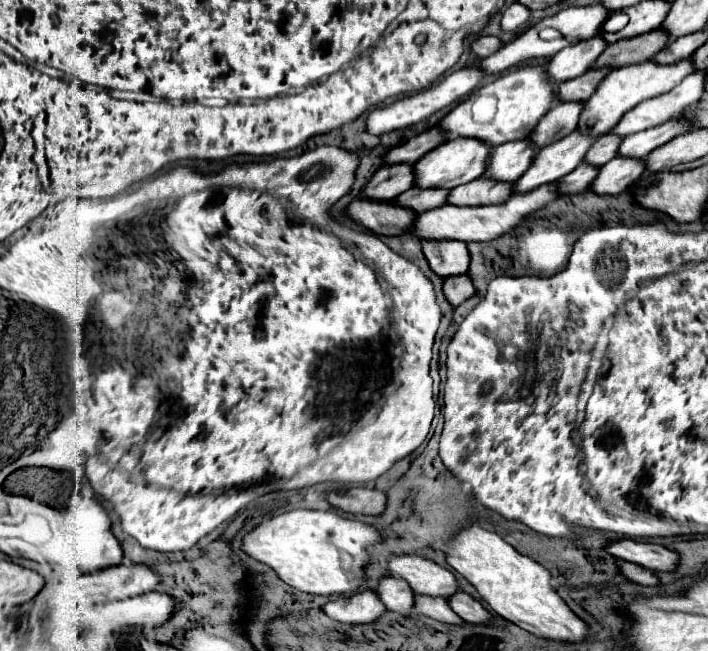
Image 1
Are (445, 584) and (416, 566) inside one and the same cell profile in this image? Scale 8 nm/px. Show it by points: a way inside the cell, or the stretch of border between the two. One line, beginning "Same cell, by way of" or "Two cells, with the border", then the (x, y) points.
Same cell, by way of (429, 575)

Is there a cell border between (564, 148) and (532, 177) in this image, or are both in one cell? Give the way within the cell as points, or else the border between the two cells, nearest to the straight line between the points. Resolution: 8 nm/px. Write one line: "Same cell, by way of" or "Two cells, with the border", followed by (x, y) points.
Same cell, by way of (551, 154)

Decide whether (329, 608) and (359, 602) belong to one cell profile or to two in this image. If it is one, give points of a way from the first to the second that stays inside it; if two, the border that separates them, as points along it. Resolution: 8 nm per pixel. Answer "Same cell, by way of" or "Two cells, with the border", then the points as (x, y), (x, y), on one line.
Same cell, by way of (350, 611)

